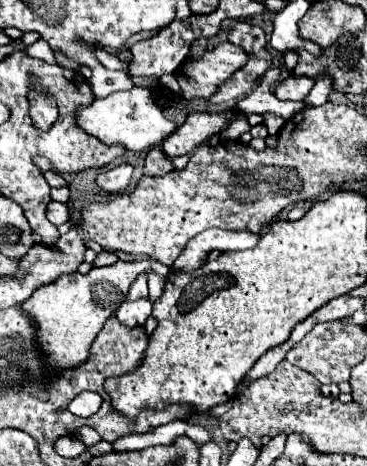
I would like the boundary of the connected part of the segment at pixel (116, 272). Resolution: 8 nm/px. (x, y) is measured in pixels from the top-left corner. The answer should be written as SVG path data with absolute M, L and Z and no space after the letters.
M155 259L117 261L115 265L109 267L93 267L85 275L81 273L61 275L57 281L43 285L43 289L33 293L21 307L37 323L39 329L37 337L43 353L47 355L47 363L61 369L83 363L89 357L89 349L97 333L103 329L107 317L111 317L119 309L119 305L127 299L131 283L143 271L155 271L165 277L169 275L171 267Z

